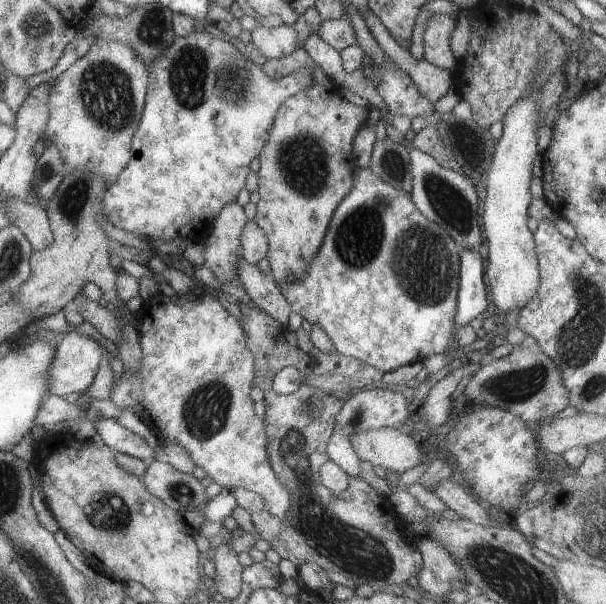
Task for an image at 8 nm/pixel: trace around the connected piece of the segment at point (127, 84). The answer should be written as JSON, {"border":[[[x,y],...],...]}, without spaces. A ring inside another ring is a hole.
{"border":[[[98,40],[54,79],[46,98],[48,118],[40,134],[58,150],[68,172],[88,170],[107,186],[114,184],[130,158],[130,144],[145,104],[147,84],[143,59],[122,42]]]}

